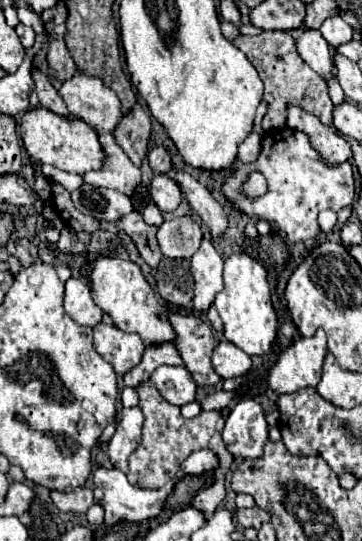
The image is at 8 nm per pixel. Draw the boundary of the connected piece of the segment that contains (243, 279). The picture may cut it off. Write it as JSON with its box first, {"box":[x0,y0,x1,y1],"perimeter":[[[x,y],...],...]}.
{"box":[213,253,279,357],"perimeter":[[[245,253],[231,255],[225,261],[223,281],[225,281],[225,289],[217,293],[213,305],[221,315],[225,339],[237,345],[239,349],[243,349],[251,357],[267,353],[277,337],[279,323],[277,323],[277,313],[273,309],[273,303],[271,303],[271,291],[269,291],[265,267]]]}

